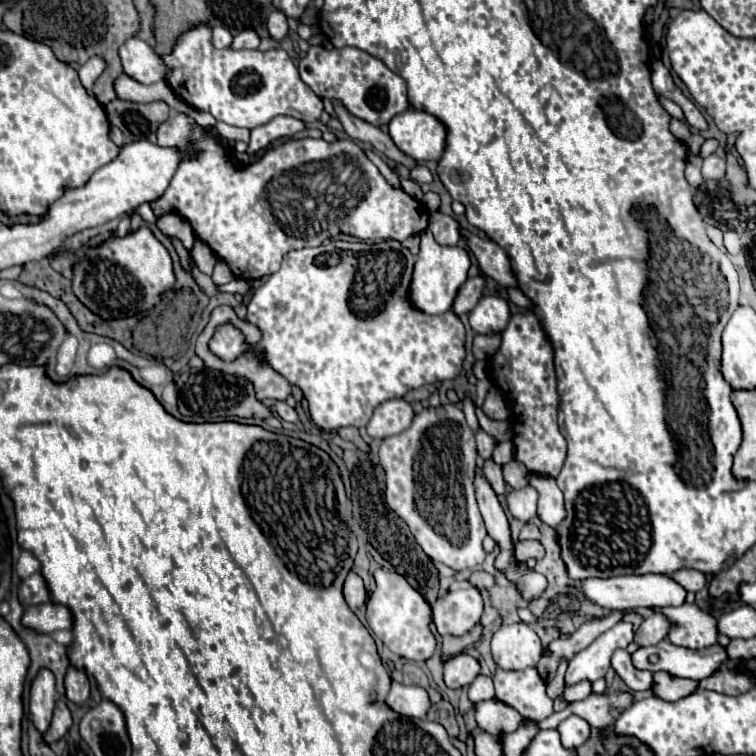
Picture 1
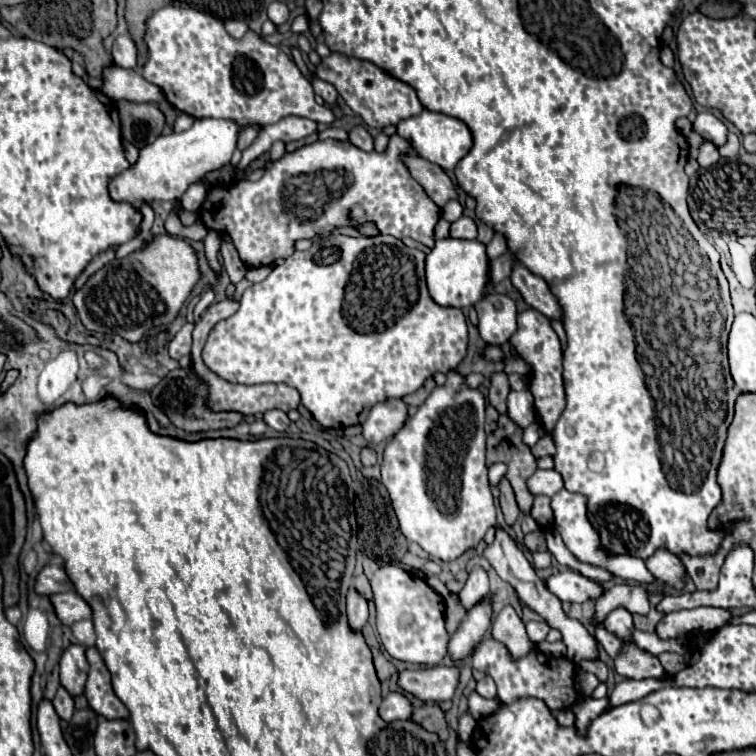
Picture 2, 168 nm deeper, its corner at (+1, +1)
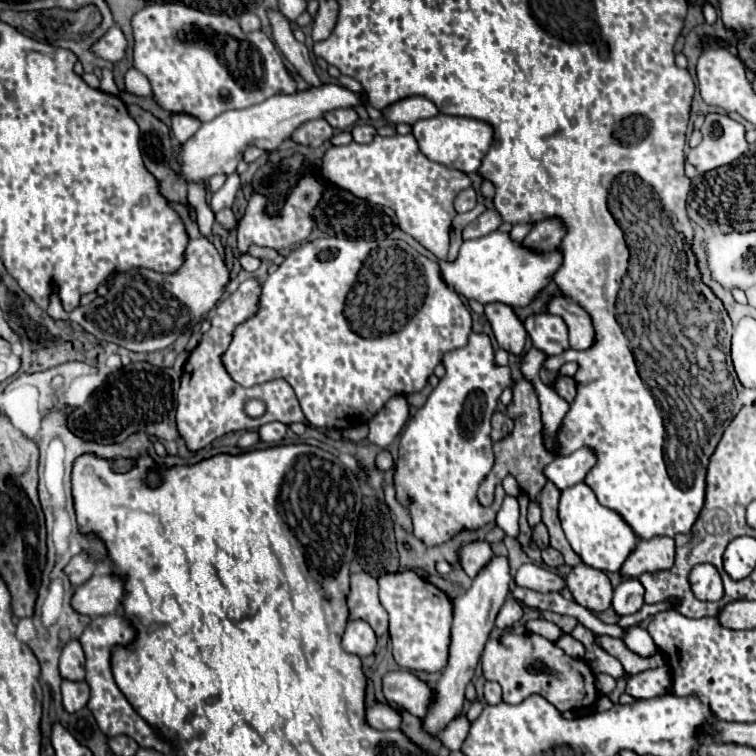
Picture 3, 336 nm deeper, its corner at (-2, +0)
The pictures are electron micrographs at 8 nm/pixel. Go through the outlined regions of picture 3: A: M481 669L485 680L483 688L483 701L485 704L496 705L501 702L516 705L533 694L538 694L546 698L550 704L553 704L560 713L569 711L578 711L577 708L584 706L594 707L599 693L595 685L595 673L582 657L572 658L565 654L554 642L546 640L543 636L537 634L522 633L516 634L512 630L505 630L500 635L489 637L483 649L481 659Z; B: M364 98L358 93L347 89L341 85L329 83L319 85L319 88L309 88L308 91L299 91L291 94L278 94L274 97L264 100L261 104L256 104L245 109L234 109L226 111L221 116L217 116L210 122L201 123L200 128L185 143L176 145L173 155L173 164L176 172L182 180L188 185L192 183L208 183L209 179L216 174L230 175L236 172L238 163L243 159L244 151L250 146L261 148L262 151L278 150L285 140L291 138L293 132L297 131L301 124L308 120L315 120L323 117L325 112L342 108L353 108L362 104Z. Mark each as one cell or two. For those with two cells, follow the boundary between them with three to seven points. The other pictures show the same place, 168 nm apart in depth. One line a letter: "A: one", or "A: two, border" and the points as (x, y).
A: two, border (487, 681), (494, 680), (499, 685), (502, 701)
B: one

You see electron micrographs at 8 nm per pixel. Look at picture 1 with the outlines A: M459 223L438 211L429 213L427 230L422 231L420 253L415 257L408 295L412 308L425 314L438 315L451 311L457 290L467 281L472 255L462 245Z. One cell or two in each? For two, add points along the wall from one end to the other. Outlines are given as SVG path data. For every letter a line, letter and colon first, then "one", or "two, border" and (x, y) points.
A: two, border (427, 228), (433, 239), (440, 245), (461, 245)

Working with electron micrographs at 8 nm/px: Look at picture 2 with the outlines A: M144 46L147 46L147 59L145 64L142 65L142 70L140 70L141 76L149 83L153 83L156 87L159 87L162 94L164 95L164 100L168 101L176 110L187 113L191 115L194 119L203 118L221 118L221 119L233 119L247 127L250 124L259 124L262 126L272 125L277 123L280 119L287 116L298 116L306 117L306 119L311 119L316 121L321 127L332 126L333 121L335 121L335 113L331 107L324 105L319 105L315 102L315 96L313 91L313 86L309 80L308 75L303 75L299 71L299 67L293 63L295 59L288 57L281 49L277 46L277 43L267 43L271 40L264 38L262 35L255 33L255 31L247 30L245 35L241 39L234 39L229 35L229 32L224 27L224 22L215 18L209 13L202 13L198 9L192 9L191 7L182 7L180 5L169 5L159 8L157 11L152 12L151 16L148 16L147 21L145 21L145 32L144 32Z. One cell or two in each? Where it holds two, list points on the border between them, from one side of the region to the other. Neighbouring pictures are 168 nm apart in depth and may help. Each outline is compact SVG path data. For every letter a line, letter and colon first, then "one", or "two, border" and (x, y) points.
A: one

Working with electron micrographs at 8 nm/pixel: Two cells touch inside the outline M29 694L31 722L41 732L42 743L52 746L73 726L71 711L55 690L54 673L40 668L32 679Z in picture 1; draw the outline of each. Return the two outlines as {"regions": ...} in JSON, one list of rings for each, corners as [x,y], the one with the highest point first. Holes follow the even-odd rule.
{"regions":[[[[40,668],[32,679],[29,694],[31,722],[38,732],[46,732],[58,699],[54,673],[48,668]]],[[[58,698],[50,725],[46,732],[41,733],[42,743],[52,746],[52,744],[65,737],[71,726],[73,726],[71,711],[67,708],[63,699]]]]}

